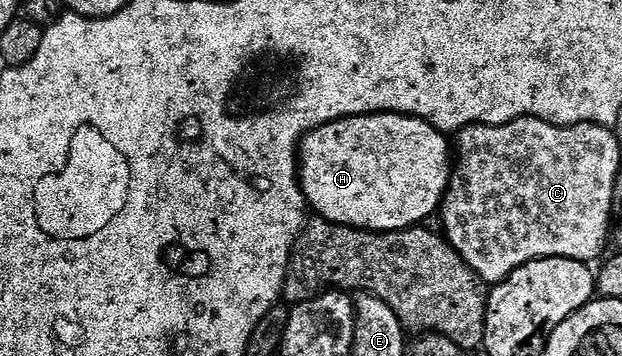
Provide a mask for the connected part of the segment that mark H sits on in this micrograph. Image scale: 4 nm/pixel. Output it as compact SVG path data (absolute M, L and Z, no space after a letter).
M374 112L370 116L347 116L329 124L318 126L314 131L307 132L300 141L298 149L298 175L300 189L304 191L307 207L312 208L317 217L329 220L331 224L341 224L351 228L364 228L368 232L401 232L404 228L418 226L426 215L438 212L444 191L448 188L448 180L452 177L454 156L450 151L450 140L445 133L436 129L433 124L419 120L417 116L405 116L399 112Z

